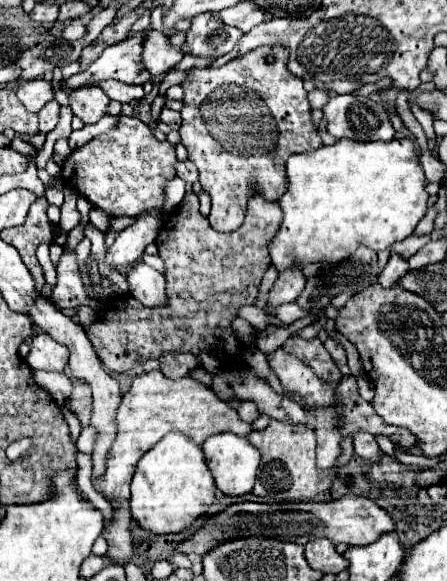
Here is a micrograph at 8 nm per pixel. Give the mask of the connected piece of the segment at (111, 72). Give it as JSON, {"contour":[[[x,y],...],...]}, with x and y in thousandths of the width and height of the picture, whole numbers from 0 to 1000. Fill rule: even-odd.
{"contour":[[[309,55],[277,72],[264,72],[260,79],[242,79],[242,86],[233,86],[233,93],[215,107],[206,107],[192,124],[161,131],[143,145],[157,151],[179,151],[188,145],[228,141],[242,134],[282,145],[322,145],[340,134],[318,110],[318,72],[327,65],[322,59],[327,55]]]}

